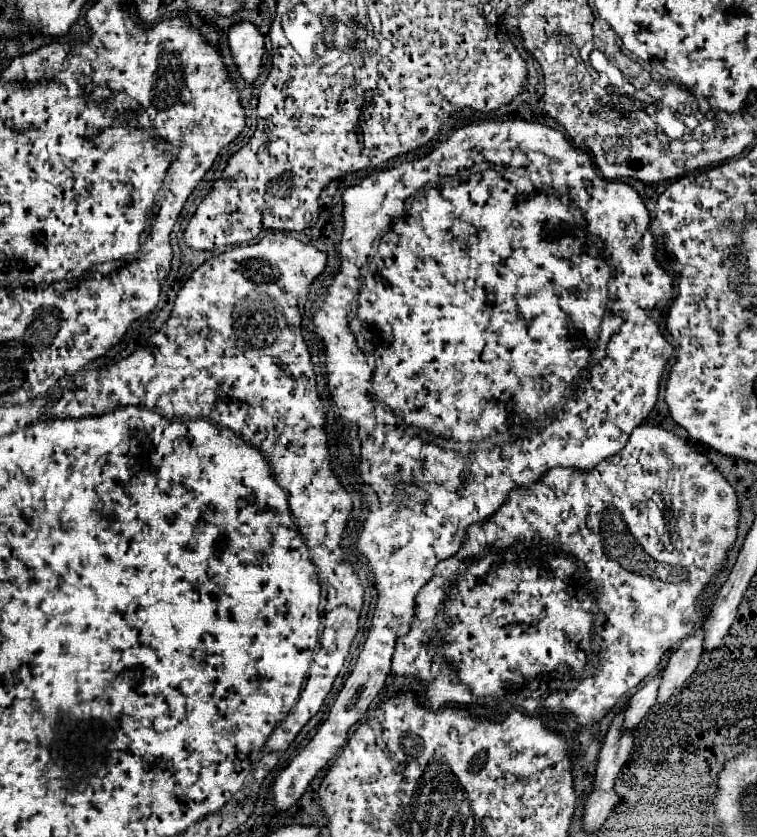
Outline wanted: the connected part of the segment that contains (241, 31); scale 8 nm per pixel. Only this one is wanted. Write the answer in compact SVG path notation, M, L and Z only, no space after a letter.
M236 23L230 27L228 45L238 69L238 75L248 85L254 85L264 69L264 39L252 23Z

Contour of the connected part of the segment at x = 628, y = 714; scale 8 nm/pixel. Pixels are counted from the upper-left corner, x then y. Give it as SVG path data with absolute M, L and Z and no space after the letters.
M660 669L654 677L650 677L630 699L630 707L628 711L624 711L624 723L626 729L636 729L636 725L640 723L640 719L646 715L646 711L654 705L656 695L658 695L658 687L662 681L664 669Z

